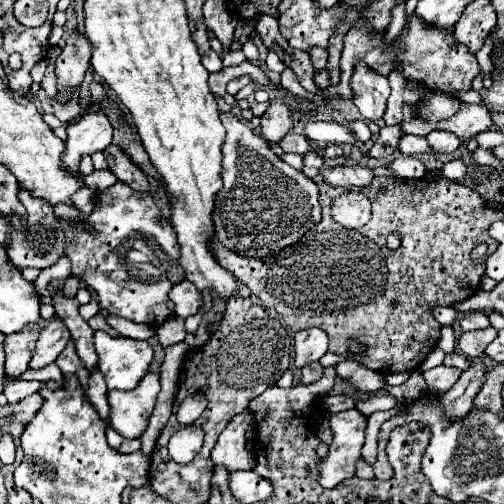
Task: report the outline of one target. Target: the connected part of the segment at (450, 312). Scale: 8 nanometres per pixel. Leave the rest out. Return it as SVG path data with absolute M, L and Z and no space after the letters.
M436 308L436 320L442 324L442 326L452 326L454 320L456 320L456 310L454 308Z

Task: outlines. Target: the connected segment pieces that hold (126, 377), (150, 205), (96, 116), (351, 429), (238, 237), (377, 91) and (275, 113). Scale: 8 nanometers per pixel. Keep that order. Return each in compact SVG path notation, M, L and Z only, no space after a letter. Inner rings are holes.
M94 332L94 348L98 352L98 368L102 372L102 376L106 378L106 384L110 390L132 390L140 378L148 372L148 366L152 362L154 350L148 342L140 342L140 340L132 340L132 338L112 338L106 332Z
M116 182L108 190L100 192L94 202L94 212L88 216L88 222L94 224L98 234L88 234L80 224L76 228L68 228L62 222L66 232L66 258L72 262L72 274L80 276L88 286L92 286L98 294L98 304L102 310L134 320L150 326L160 326L170 314L174 314L174 306L168 298L168 290L184 280L184 270L178 266L178 242L176 232L170 222L162 216L160 208L154 204L148 192L134 192L130 186Z
M84 112L76 122L66 122L66 152L62 156L62 166L78 174L78 164L82 154L94 154L106 150L112 142L112 124L104 112Z
M356 408L336 412L330 416L330 428L334 432L334 442L328 448L326 460L322 460L318 468L318 482L324 488L334 488L342 480L354 476L354 464L364 446L366 416Z
M222 112L220 120L226 128L226 140L222 144L224 164L222 164L222 180L224 188L216 194L214 206L214 230L216 238L232 252L244 254L248 258L264 258L268 254L276 254L284 246L296 244L302 234L306 234L316 222L320 222L320 202L318 202L318 186L306 178L302 172L288 166L280 160L268 144L240 118L230 112Z
M364 64L356 66L350 82L356 98L354 104L366 120L380 120L386 112L386 100L390 96L390 84L386 76L372 74Z
M274 98L260 118L260 136L270 144L278 144L290 132L292 124L292 110L282 98Z

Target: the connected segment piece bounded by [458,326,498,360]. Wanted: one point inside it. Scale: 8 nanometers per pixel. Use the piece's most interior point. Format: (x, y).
(472, 344)

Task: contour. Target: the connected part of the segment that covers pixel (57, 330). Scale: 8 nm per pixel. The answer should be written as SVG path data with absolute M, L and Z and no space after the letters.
M54 314L52 320L48 322L48 326L40 332L30 368L38 370L38 368L44 368L44 366L52 364L58 358L58 354L64 350L68 340L70 340L68 328L62 324L62 318L56 318L56 314Z

